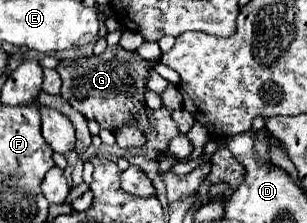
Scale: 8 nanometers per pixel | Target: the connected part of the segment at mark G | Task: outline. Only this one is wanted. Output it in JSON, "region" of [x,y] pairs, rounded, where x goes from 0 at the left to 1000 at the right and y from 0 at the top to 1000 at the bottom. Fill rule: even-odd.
{"region":[[[352,206],[339,242],[254,269],[195,269],[182,305],[202,341],[202,430],[280,538],[313,538],[326,574],[378,592],[404,556],[436,556],[463,592],[489,574],[476,493],[476,368],[495,323],[482,269],[397,206]]]}

